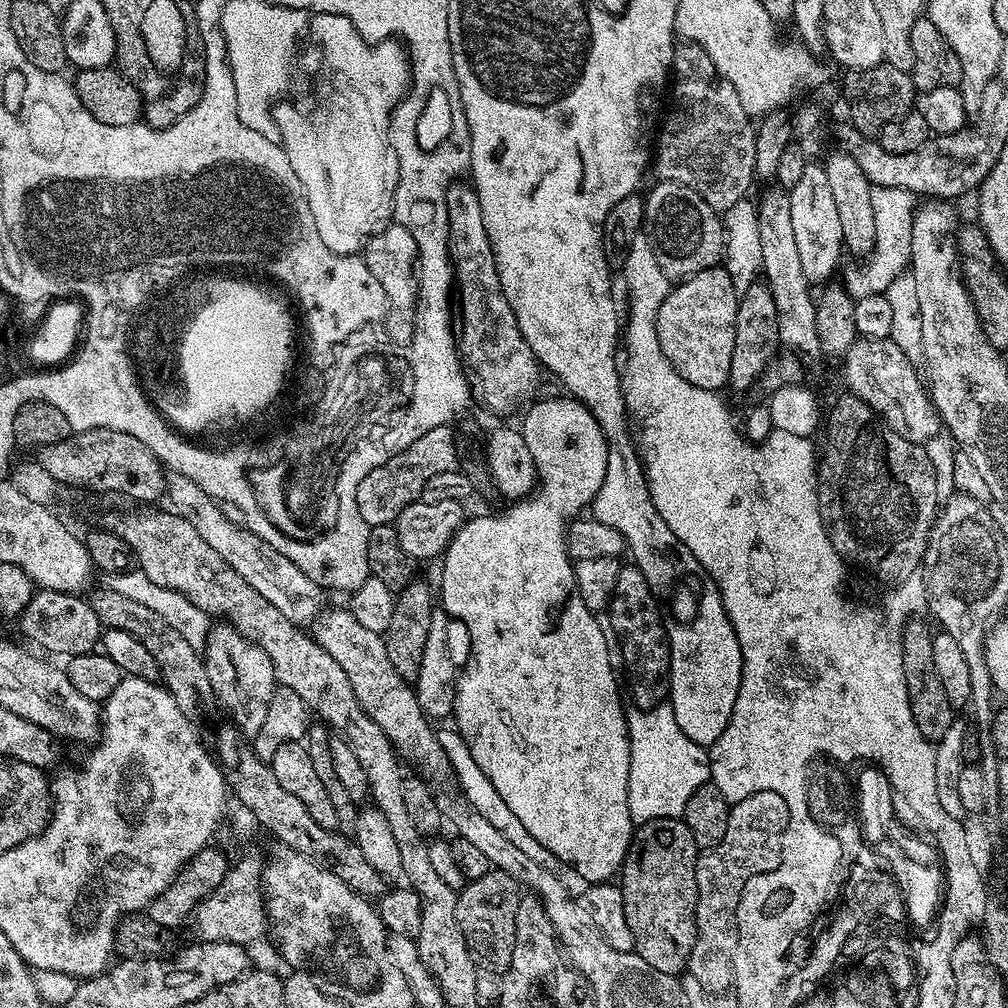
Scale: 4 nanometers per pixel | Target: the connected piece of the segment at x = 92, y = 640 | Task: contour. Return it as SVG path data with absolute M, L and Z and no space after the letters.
M37 591L18 617L25 638L61 658L97 651L102 625L91 603L84 599L83 595L71 592Z

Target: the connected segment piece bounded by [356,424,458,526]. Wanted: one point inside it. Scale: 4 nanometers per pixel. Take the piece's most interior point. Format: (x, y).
(386, 491)

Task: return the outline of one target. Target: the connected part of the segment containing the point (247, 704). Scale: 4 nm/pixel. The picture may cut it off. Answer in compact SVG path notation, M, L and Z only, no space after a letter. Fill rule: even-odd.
M225 620L211 625L202 655L219 707L228 712L227 717L247 738L256 736L266 718L273 690L278 686L269 656Z

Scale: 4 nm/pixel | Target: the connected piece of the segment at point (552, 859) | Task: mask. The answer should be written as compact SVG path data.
M455 727L439 729L440 745L442 750L446 750L448 760L452 764L454 780L460 783L463 799L472 805L472 808L478 814L482 814L482 818L486 818L486 822L490 822L490 826L495 826L501 834L506 834L506 838L510 838L510 842L514 842L514 846L518 846L518 850L522 850L529 858L534 858L534 862L538 862L538 866L546 866L555 869L558 861L554 854L550 854L550 850L546 850L546 846L542 846L542 842L538 842L538 838L534 838L534 834L530 834L530 830L526 830L526 826L522 826L522 822L518 822L518 817L510 810L510 806L506 806L506 802L502 802L502 798L498 795L498 790L494 790L494 786L490 786L490 778L486 778L486 774L482 774L482 769L478 766L478 762L474 762L474 754L470 754L470 750L466 746L466 742L460 737Z

